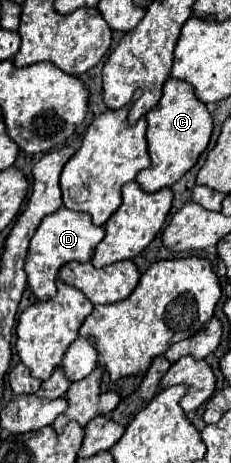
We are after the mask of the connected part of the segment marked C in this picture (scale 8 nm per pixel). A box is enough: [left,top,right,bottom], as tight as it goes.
[135,79,213,193]

